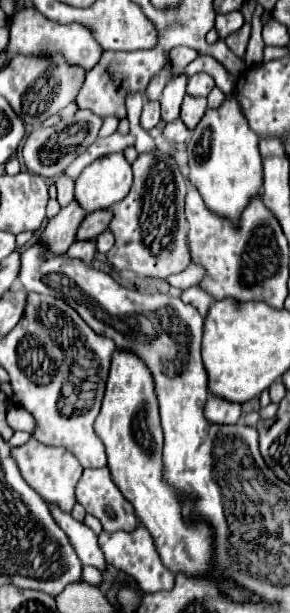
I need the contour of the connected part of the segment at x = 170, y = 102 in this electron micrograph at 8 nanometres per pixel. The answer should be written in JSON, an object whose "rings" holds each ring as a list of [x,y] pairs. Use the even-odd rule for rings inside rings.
{"rings":[[[175,76],[167,82],[167,86],[161,94],[161,120],[165,124],[179,120],[179,108],[181,108],[183,96],[185,96],[185,84],[187,84],[185,76]]]}

